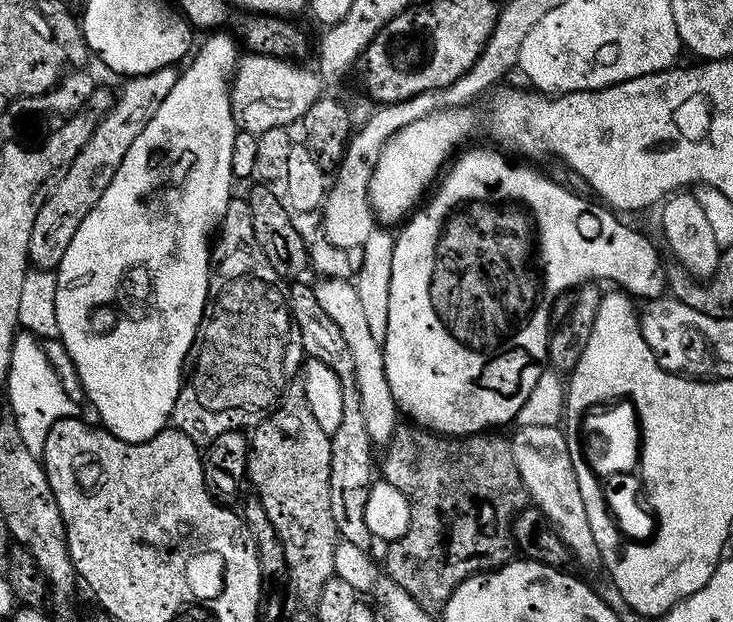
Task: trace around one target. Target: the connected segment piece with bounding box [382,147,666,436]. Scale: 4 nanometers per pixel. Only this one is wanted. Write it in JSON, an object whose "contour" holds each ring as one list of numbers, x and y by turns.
{"contour":[[465,147,447,165,446,171,439,177,435,191,403,221,399,229,401,232,395,233,390,262,390,318,386,326,386,338,382,341,386,382,390,382,390,394,394,394,397,409,403,415,405,412,408,415,405,417,411,423,427,428,429,432,439,432,445,436,470,436,473,432,496,430,499,429,496,428,499,424,511,425,515,421,526,398,530,398,530,390,534,390,538,378,546,371,550,335,548,315,551,314,552,303,559,298,560,292,566,291,567,288,575,289,589,282,600,282,603,276,613,280,616,283,613,285,617,289,623,290,633,298,639,296,660,298,666,292,666,264,660,261,655,246,640,233,628,232,627,226,619,220,621,217,613,209,595,199,587,200,586,197,563,188,558,181,543,176,536,168,531,168,528,165,531,163,511,164,499,152,501,151,499,147,467,148]]}

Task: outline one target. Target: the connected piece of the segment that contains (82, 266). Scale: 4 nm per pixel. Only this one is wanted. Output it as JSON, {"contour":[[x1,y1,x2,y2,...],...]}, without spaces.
{"contour":[[212,34,208,41,204,44,204,52,197,51,195,53,196,60,189,59,187,61,188,69,181,71,176,77,174,86,166,94,166,98,162,98,162,102,158,106,158,110,150,118,150,122,146,122,146,126,142,130,142,134,138,134,138,138,134,138,134,146,130,146,130,150,126,150,126,158,122,158,122,166,118,166,118,174,114,174,114,182,110,182,110,186,106,186,106,190,102,194,102,198,98,198,98,202,94,202,94,210,90,210,90,214,86,214,86,218,82,218,82,226,78,226,78,230,74,230,74,238,70,238,70,246,66,246,66,254,62,254,62,262,54,269,56,274,56,293,54,294,54,310,58,314,58,330,60,331,58,339,66,346,66,350,70,354,70,358,74,360,74,370,78,370,78,378,82,378,82,386,87,403,96,407,96,412,100,415,99,423,107,428,109,432,114,433,120,440,126,442,142,442,149,440,154,434,158,434,169,423,172,407,180,393,180,382,184,375,184,359,188,356,188,351,192,349,192,345,196,343,196,331,200,325,200,319,204,313,204,303,208,300,208,269,210,267,210,237,217,231,221,218,228,205,228,201,233,199,232,182,234,183,234,175,231,168,231,154,234,151,234,140,237,134,236,119,232,117,232,93,230,85,232,82,232,73,236,70,237,53,224,52,224,40,220,34]]}

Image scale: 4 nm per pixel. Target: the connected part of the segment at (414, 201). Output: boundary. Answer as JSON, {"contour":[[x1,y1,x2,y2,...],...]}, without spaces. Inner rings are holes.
{"contour":[[453,106,441,108,439,112,431,112,428,116,419,116,414,122,399,128,382,146,368,187,368,200,381,225,399,225,437,183,450,157,476,128,476,116,468,108,471,107]]}

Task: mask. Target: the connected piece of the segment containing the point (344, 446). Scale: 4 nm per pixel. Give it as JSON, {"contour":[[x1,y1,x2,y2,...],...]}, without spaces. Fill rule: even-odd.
{"contour":[[293,281,286,290,288,298,289,315,293,319,293,325,298,334,300,344,304,353,309,359,323,362,330,366,338,377,342,387,342,417,341,425,331,435,331,464,330,464,330,510,334,517,336,531,341,539,352,542,358,548,369,551,371,544,374,544,374,537,365,522,366,498,369,497,369,490,374,483,372,476,372,451,374,446,369,434,366,431,366,422,363,421,361,399,358,395,357,382,354,379,354,358,351,357,350,346,337,325,326,315,326,310,318,305,315,287,306,284,306,281]]}

